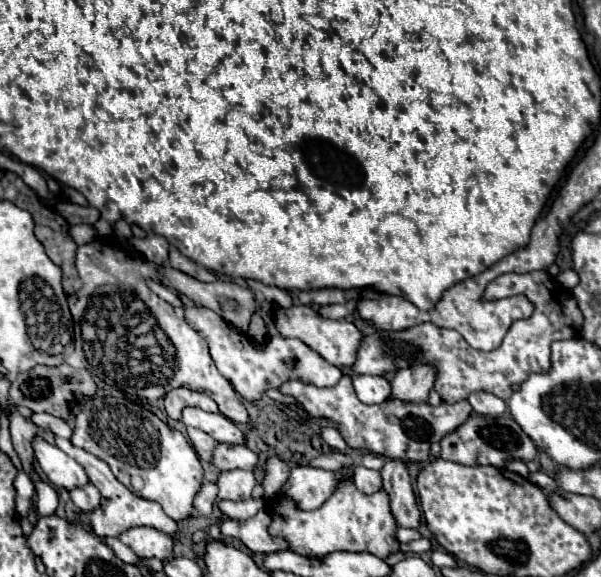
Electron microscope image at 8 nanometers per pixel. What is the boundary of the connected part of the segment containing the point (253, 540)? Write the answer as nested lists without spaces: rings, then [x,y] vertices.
[[[261,510],[257,512],[253,518],[247,520],[231,520],[231,518],[223,518],[221,520],[221,532],[225,536],[233,536],[243,540],[243,544],[253,550],[253,552],[275,552],[275,550],[287,550],[287,542],[283,542],[283,538],[273,538],[269,534],[269,512]]]

